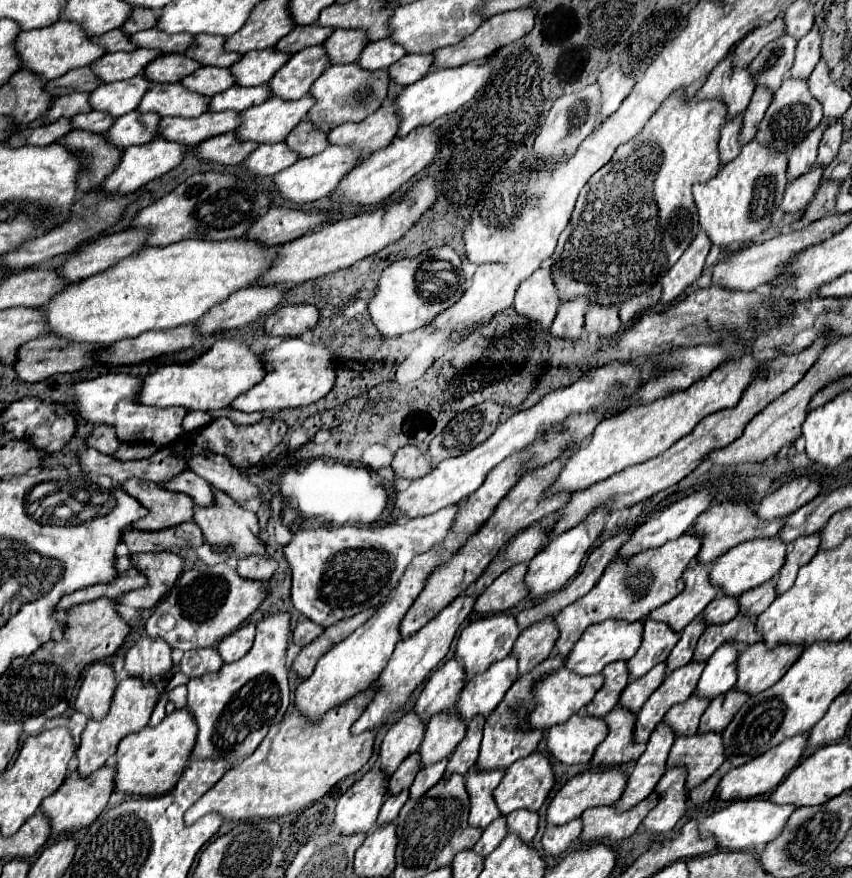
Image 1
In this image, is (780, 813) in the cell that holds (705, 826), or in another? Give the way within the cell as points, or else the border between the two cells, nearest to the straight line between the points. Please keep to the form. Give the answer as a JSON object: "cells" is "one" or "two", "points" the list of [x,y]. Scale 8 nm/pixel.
{"cells":"one","points":[[748,826],[779,816]]}

